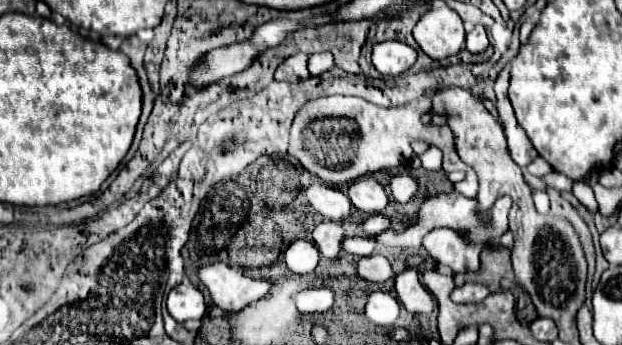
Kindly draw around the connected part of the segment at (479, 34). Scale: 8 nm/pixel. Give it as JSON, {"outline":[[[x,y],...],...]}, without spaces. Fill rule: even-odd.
{"outline":[[[479,24],[479,26],[475,26],[475,28],[467,34],[467,50],[473,52],[473,54],[477,54],[477,52],[483,52],[487,46],[489,46],[487,32],[485,32],[485,28]]]}

